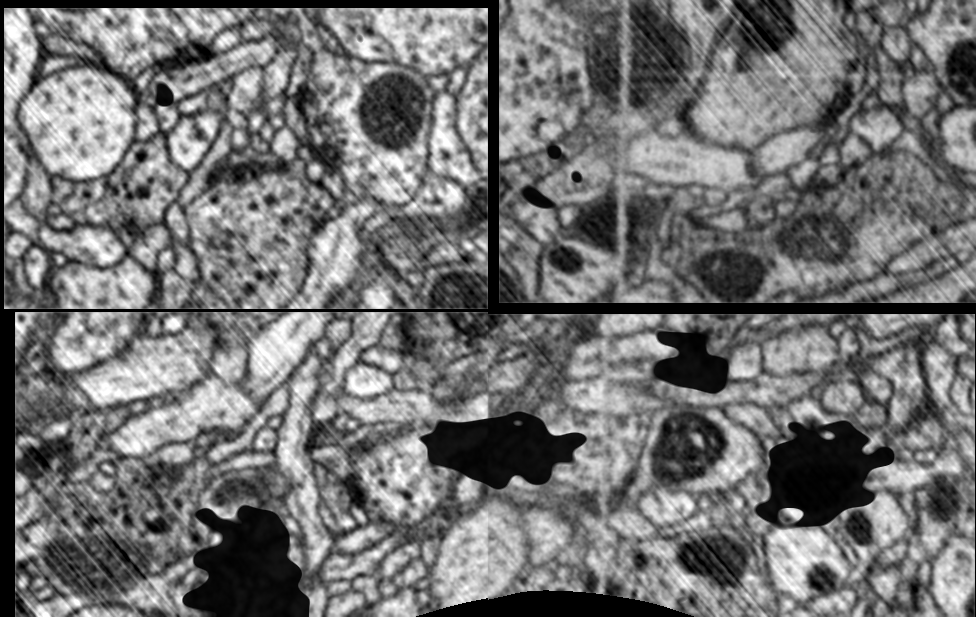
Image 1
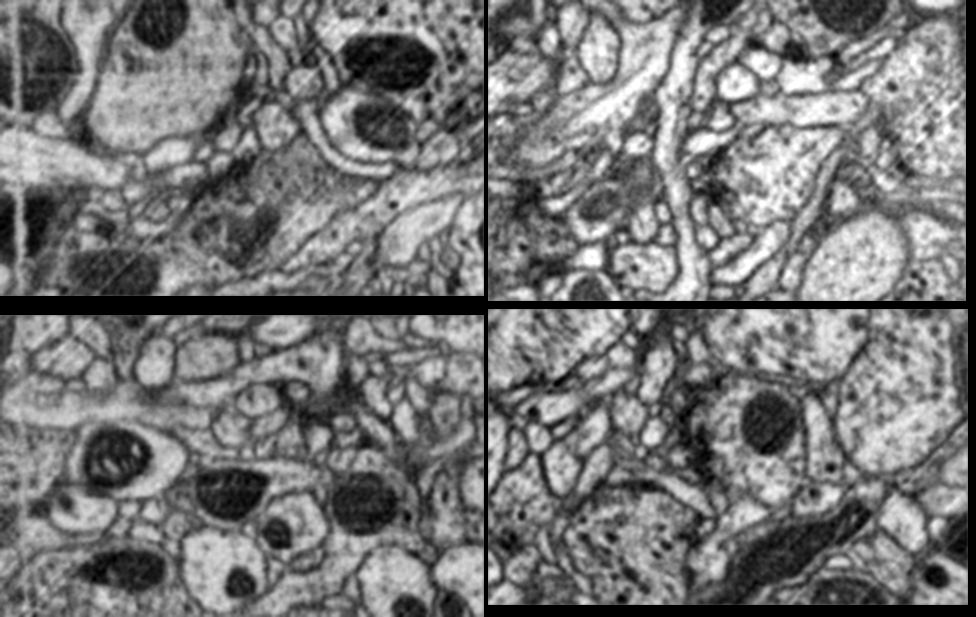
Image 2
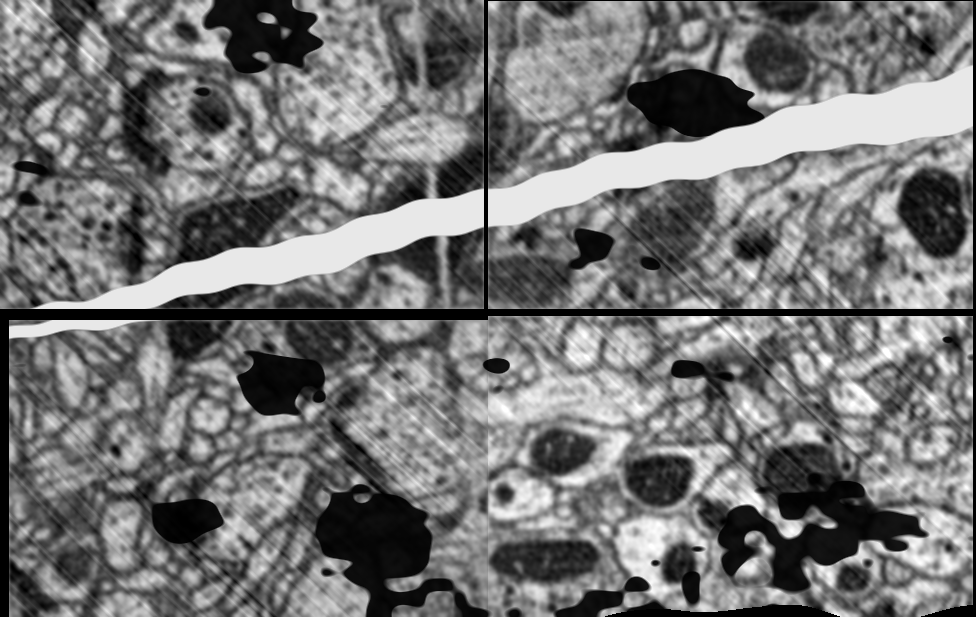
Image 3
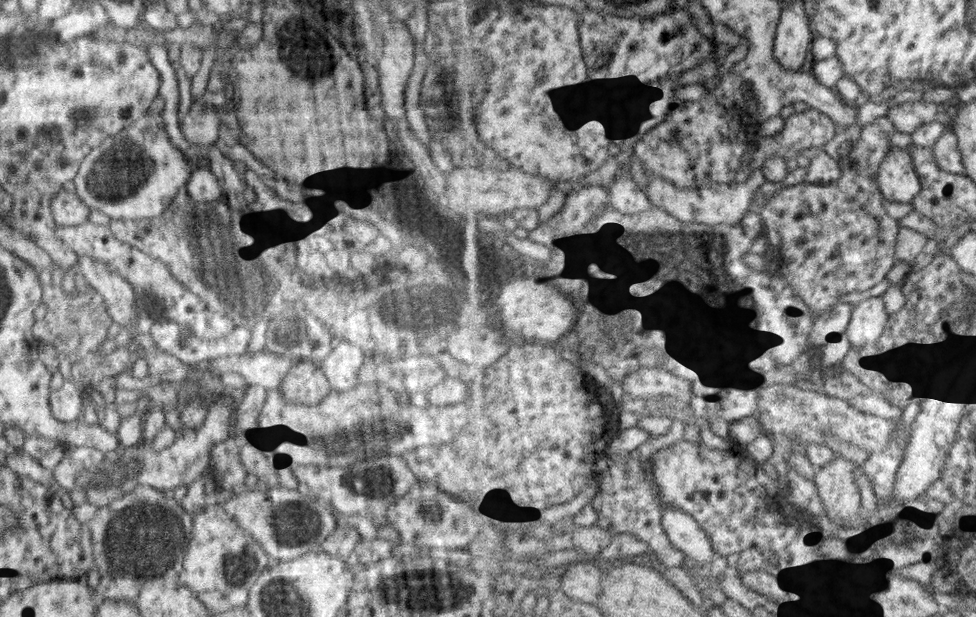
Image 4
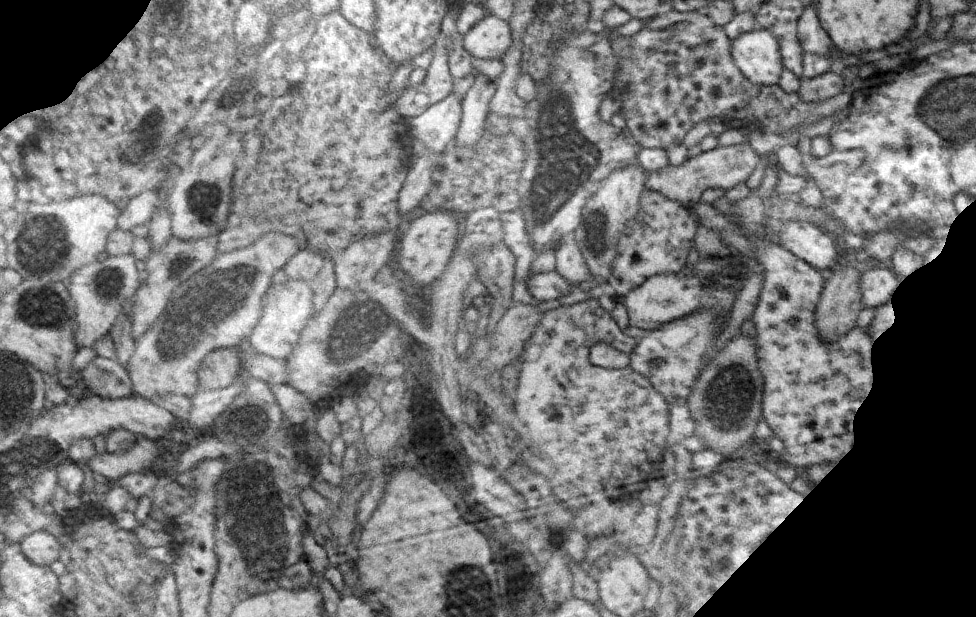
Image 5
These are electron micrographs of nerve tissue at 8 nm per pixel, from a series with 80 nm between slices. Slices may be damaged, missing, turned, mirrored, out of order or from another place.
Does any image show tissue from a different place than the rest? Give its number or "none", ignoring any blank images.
none

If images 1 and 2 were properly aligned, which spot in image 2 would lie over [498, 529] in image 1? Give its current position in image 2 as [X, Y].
[891, 225]

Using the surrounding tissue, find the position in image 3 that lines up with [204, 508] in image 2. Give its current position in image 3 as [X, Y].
[644, 493]

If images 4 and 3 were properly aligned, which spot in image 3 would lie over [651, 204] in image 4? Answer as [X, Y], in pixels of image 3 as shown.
[247, 173]

